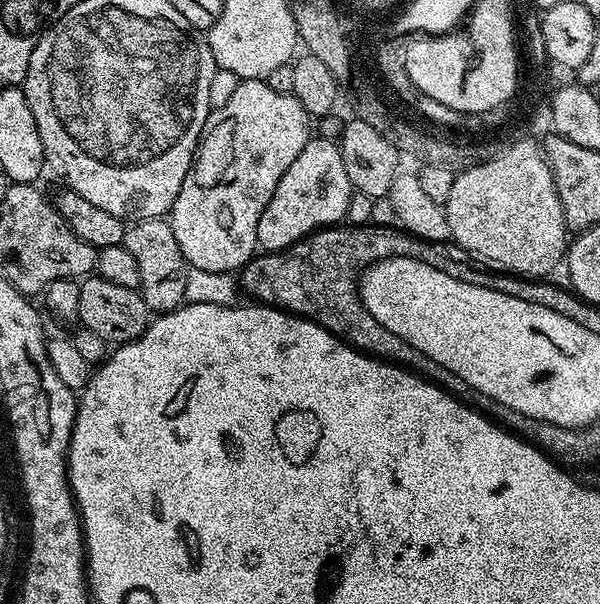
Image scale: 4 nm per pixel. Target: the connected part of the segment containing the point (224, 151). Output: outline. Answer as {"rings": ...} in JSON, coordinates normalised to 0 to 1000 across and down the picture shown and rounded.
{"rings":[[[402,131],[393,141],[368,177],[348,184],[320,278],[283,351],[290,394],[315,442],[388,452],[422,427],[430,366],[470,286],[517,228],[513,182],[492,157],[463,154],[438,131]]]}

